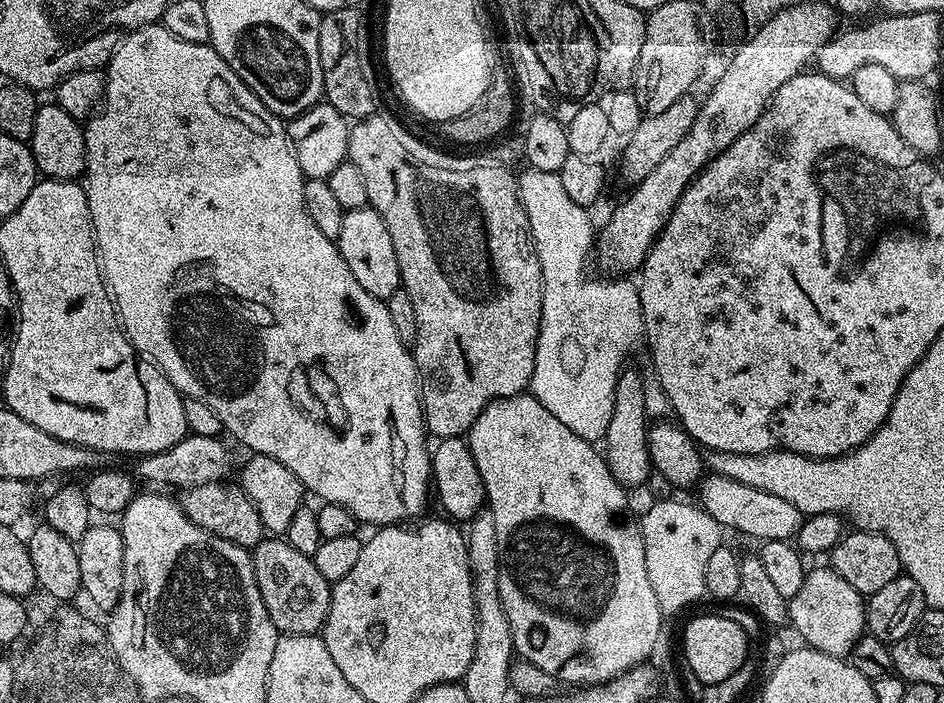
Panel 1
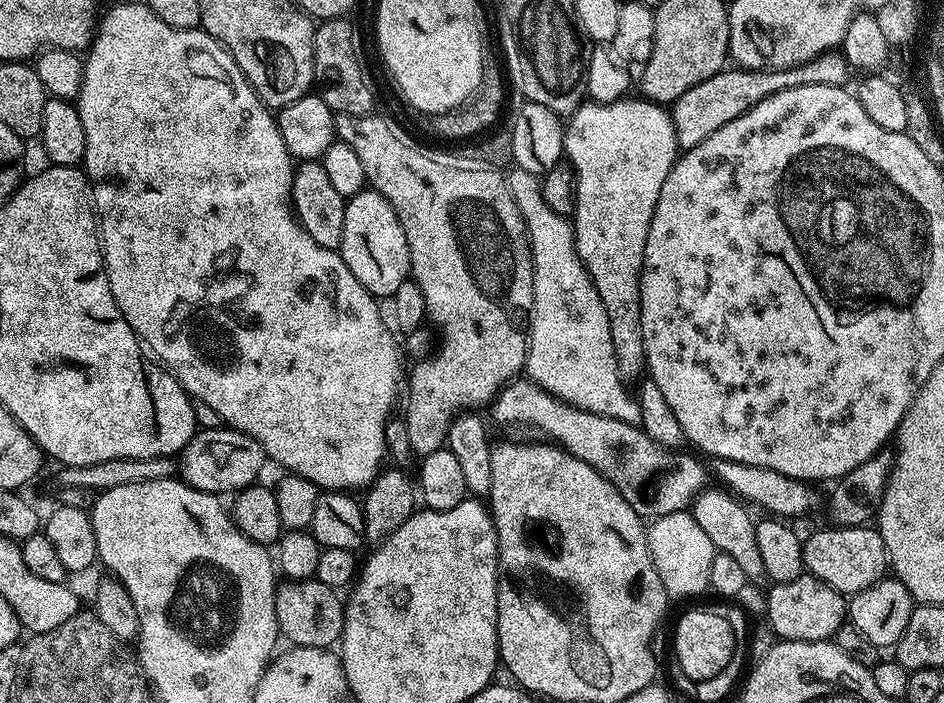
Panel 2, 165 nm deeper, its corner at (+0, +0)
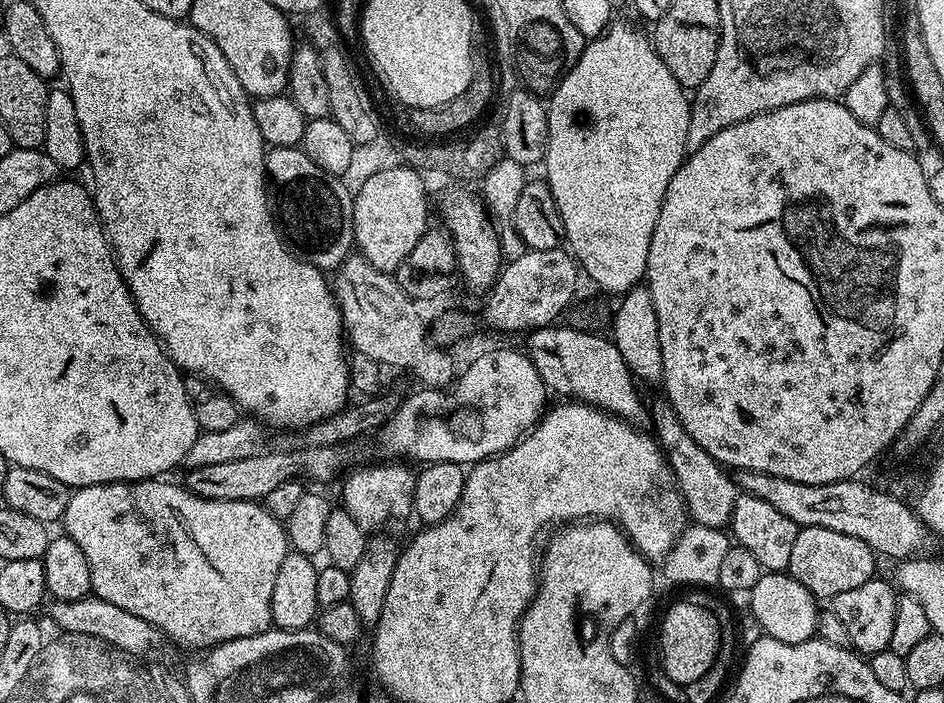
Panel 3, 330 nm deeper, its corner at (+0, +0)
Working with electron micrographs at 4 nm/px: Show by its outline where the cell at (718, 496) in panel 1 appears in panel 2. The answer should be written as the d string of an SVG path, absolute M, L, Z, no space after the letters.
M513 378L501 387L500 391L496 393L494 399L491 401L490 409L492 408L492 420L500 428L529 428L532 432L537 432L537 437L543 438L545 441L551 442L561 448L565 448L570 454L574 454L574 458L578 458L582 462L586 462L586 466L594 466L594 470L598 470L598 474L602 474L607 480L610 481L614 487L622 494L622 498L626 498L626 502L630 502L630 506L634 506L634 510L641 518L655 518L657 516L665 516L666 514L674 514L675 512L685 511L691 505L694 497L705 487L704 472L706 476L706 468L699 464L694 457L691 456L691 451L684 452L685 450L673 450L664 448L658 442L654 442L654 438L650 438L645 434L644 429L637 426L635 423L627 424L624 420L619 420L616 414L611 416L603 416L602 414L594 414L587 412L581 408L575 408L560 400L556 396L552 396L547 389L543 388L541 384L536 384L531 378Z

